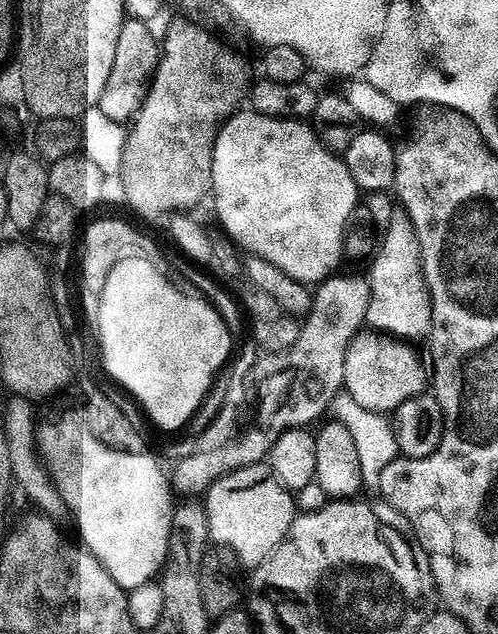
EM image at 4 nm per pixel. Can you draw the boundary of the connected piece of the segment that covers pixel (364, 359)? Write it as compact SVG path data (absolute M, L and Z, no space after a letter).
M361 331L350 343L344 360L343 388L360 404L375 413L387 414L411 397L425 392L430 373L420 362L420 357L411 349L409 342L397 339L383 331Z

